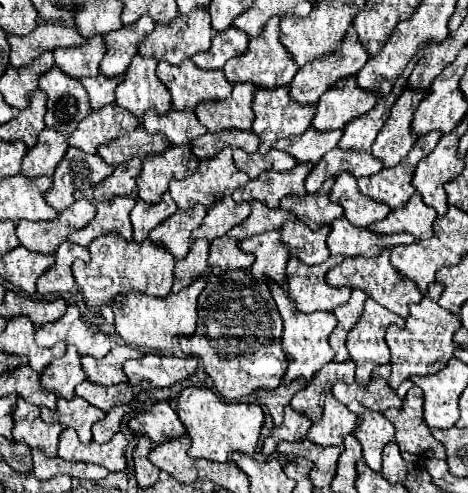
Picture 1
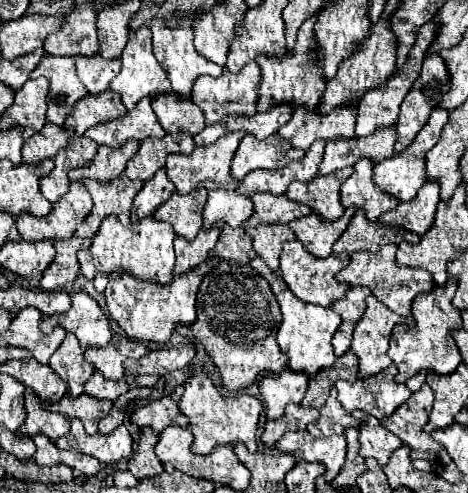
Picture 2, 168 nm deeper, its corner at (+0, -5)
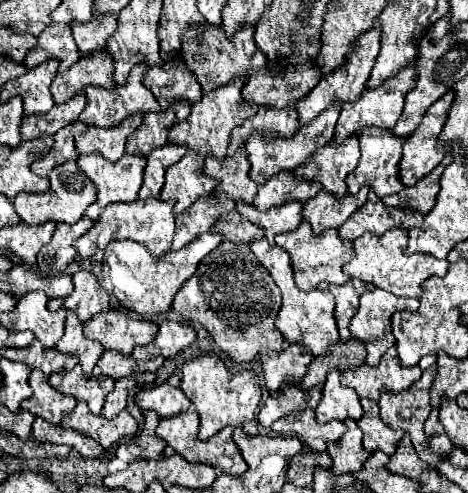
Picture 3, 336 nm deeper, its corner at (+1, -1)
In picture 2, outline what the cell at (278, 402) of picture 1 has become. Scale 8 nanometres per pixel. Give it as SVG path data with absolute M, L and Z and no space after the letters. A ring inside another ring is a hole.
M290 368L280 374L264 374L260 378L260 394L266 404L266 416L276 420L284 414L286 404L300 402L306 394L308 380L308 374L300 374Z

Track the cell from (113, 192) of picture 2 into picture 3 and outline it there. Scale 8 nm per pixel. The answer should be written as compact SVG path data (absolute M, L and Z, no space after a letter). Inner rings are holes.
M89 154L89 156L79 156L77 158L77 166L83 170L83 174L93 182L95 190L97 190L97 200L85 210L85 218L89 220L97 220L101 216L101 212L105 210L105 206L113 204L113 202L133 202L137 200L137 192L141 188L143 182L143 170L145 170L145 158L141 156L133 156L133 154L125 154L119 162L109 162L99 154Z

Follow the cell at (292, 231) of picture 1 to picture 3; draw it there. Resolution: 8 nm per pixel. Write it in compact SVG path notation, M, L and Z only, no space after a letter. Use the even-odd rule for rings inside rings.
M365 186L355 196L347 194L343 200L337 200L329 192L321 190L315 198L311 198L309 202L303 204L301 216L303 216L303 220L311 222L313 234L321 236L329 228L337 230L361 204L365 204L367 192L369 192L369 188Z

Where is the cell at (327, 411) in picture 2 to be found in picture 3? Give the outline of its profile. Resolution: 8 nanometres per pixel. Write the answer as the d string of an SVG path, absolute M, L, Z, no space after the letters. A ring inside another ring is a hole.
M331 370L327 374L327 382L323 386L323 398L319 402L319 406L315 408L315 416L317 422L325 424L329 420L345 420L345 418L353 418L359 420L363 416L363 408L359 404L359 398L353 390L345 388L339 382L339 372Z

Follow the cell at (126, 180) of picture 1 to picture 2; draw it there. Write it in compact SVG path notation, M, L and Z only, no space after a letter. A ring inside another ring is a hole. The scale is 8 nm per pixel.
M134 138L124 142L120 148L114 148L114 150L110 146L98 146L96 156L86 166L70 170L68 178L82 180L84 176L88 176L88 178L106 180L106 178L122 176L126 170L126 162L136 154L138 146L140 146L140 142Z

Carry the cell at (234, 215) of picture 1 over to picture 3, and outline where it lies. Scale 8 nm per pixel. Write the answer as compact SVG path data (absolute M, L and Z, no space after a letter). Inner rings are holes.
M241 148L235 154L235 158L225 158L225 160L217 160L211 156L205 158L203 174L217 180L215 194L225 194L235 202L253 204L253 198L257 194L257 184L249 180L247 176L249 168L251 164L247 160L247 152L245 148Z

